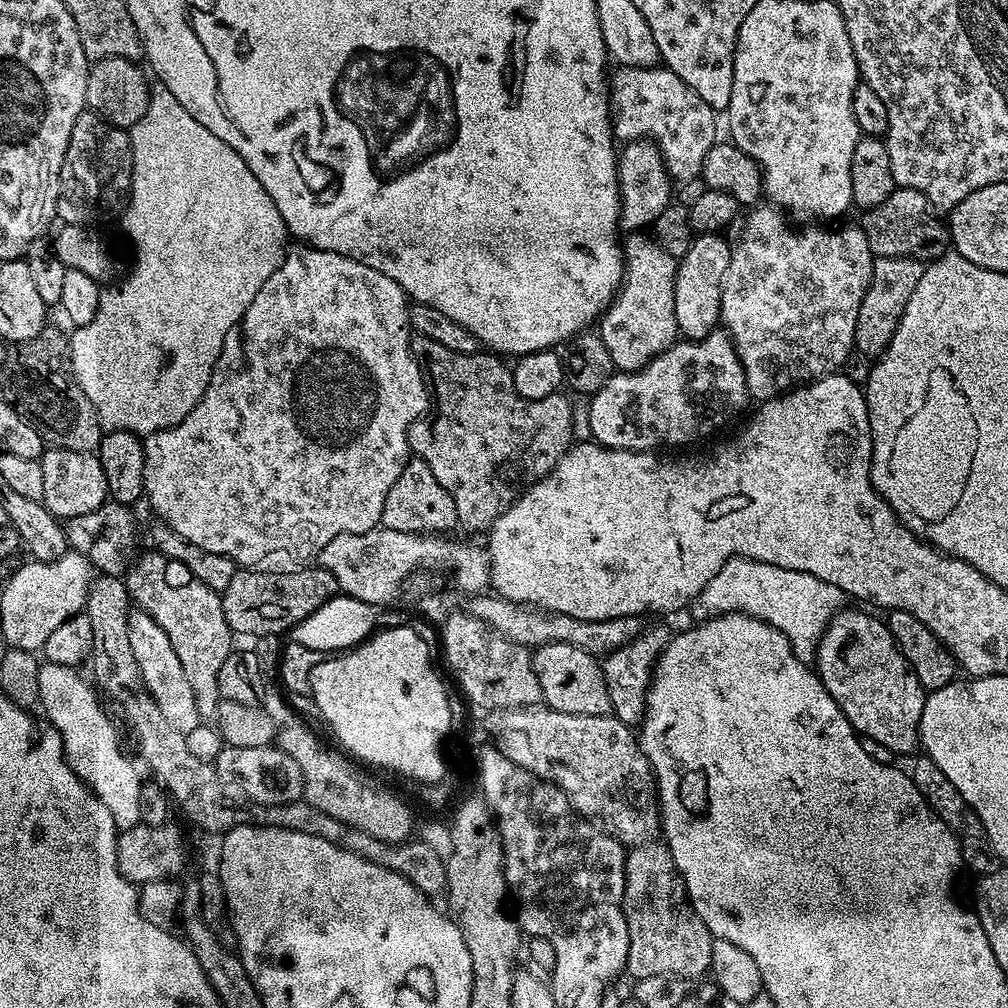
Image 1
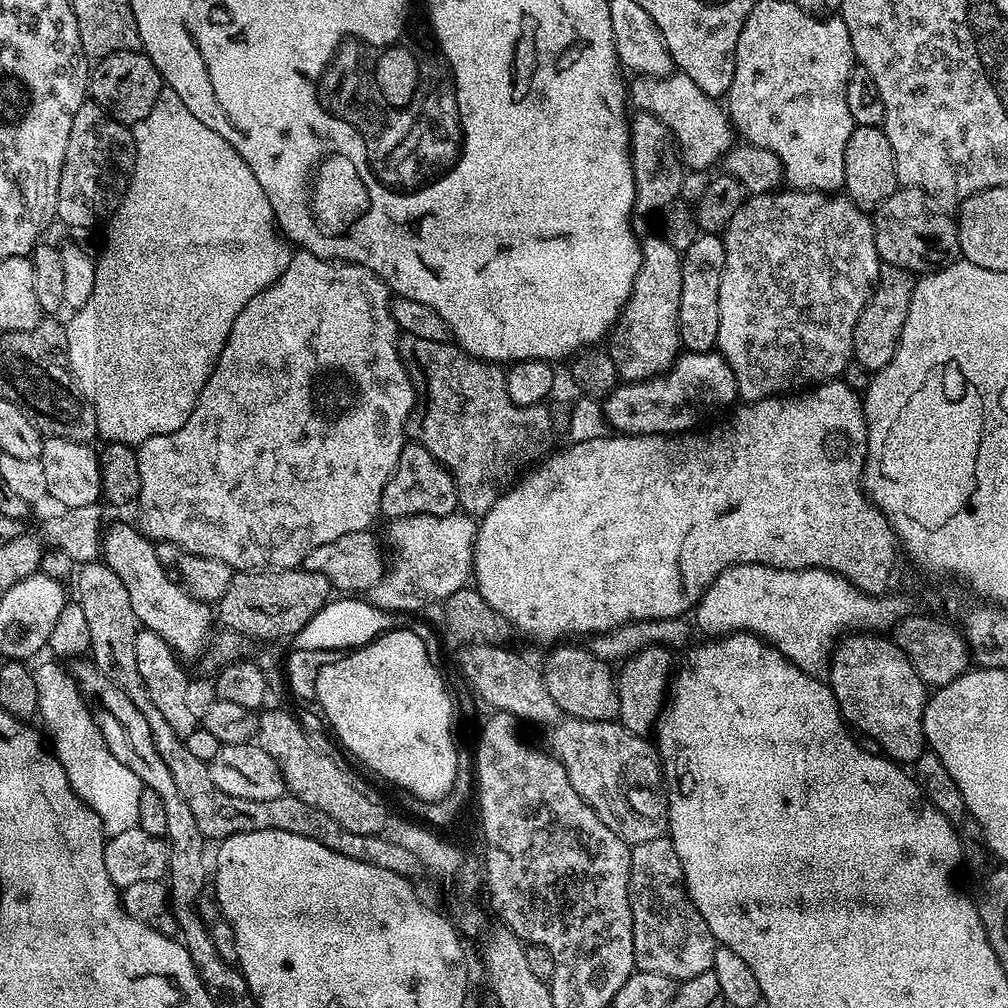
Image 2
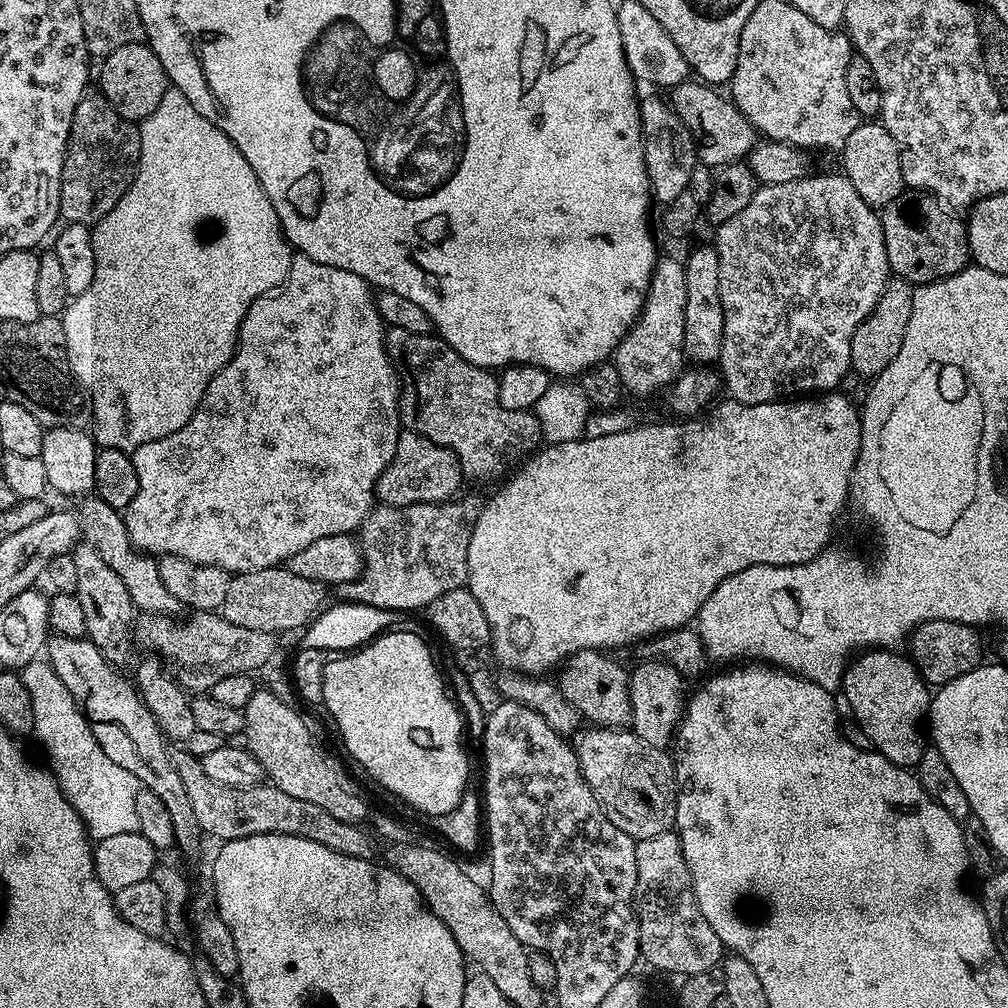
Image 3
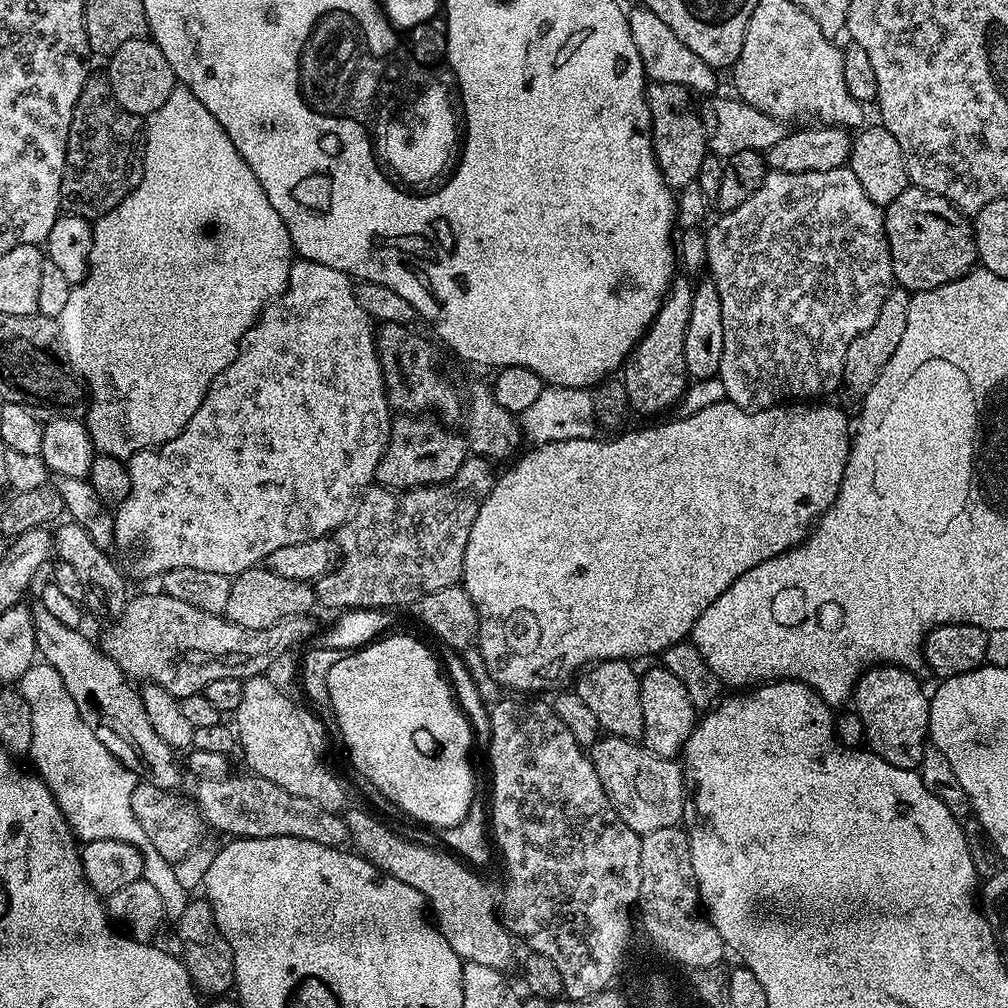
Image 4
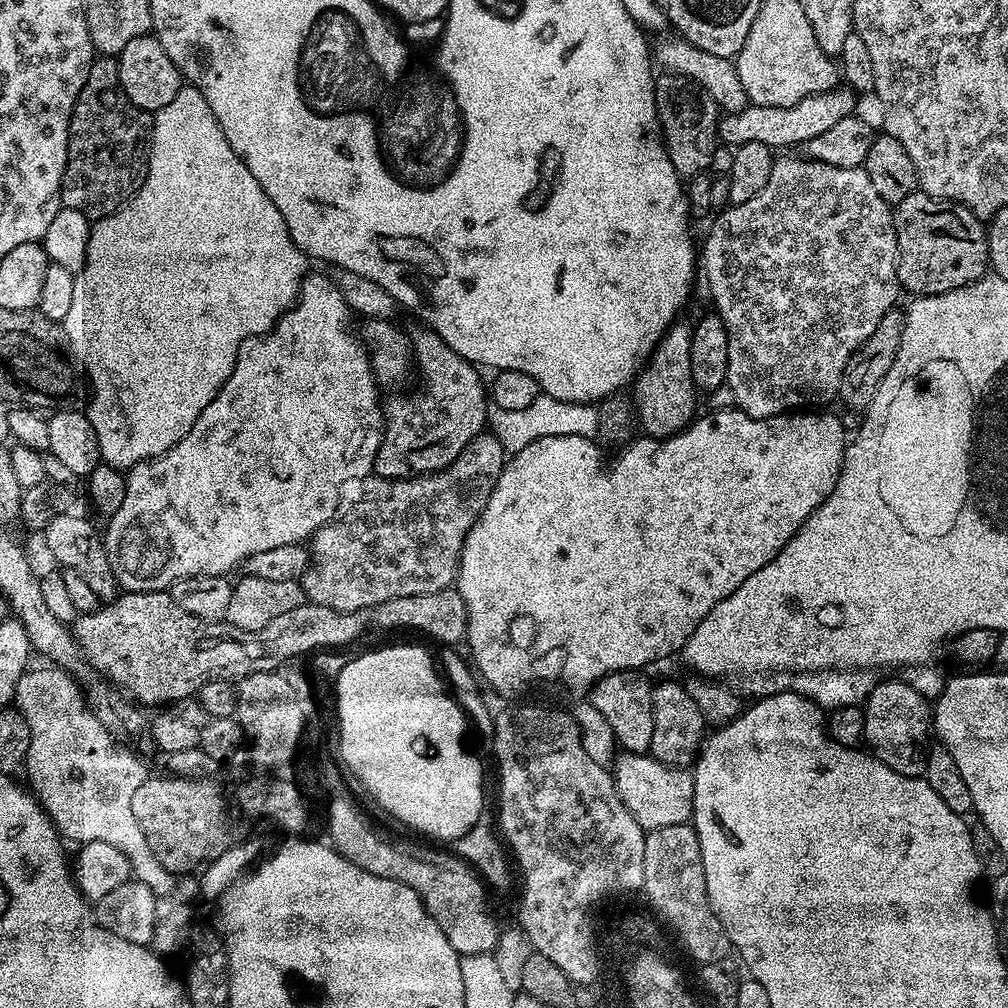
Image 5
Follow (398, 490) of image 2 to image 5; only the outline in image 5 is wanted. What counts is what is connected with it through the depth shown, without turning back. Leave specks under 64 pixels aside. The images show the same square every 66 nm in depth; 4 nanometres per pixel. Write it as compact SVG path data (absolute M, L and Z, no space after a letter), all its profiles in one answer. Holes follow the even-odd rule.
M427 326L411 329L412 359L415 371L420 371L420 380L424 385L420 392L408 392L405 396L392 396L383 401L384 433L376 455L375 475L388 480L404 480L408 476L418 476L425 472L437 472L458 454L478 435L485 431L490 411L490 392L486 380L480 377L481 369L471 364L462 354L450 347L437 332Z

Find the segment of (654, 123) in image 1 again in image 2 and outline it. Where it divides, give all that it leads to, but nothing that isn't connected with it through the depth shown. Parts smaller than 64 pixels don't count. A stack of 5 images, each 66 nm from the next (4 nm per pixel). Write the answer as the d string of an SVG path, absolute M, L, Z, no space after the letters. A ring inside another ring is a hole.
M673 71L670 76L657 80L651 76L633 79L630 84L630 104L637 113L648 112L658 118L672 131L676 146L680 150L680 158L685 169L703 172L711 169L711 164L719 165L732 147L734 147L734 129L728 119L727 111L720 108L713 97L698 90L698 85L682 71Z

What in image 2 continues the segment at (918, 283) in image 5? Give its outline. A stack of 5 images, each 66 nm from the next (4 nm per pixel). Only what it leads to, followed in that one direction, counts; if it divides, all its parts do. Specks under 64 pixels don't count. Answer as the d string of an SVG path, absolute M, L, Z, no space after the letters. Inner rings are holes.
M903 186L897 187L894 194L890 194L890 198L886 198L886 202L882 202L882 206L878 206L874 215L872 216L872 225L874 226L874 242L878 246L878 254L881 261L889 268L904 268L906 271L913 274L923 274L926 272L936 272L939 268L945 268L954 263L954 261L961 259L960 243L958 242L958 230L956 229L956 220L953 219L945 209L932 203L930 199L922 190L917 188L906 188Z

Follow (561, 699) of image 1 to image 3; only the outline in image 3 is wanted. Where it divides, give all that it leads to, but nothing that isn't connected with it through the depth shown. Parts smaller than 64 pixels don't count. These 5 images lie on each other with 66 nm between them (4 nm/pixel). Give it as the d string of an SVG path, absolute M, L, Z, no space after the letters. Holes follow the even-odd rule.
M591 648L578 650L564 661L559 669L560 692L574 706L577 714L589 725L597 728L627 729L632 722L630 710L630 690L628 689L629 669L623 668L616 660L611 660L611 655ZM589 720L589 721L588 721Z

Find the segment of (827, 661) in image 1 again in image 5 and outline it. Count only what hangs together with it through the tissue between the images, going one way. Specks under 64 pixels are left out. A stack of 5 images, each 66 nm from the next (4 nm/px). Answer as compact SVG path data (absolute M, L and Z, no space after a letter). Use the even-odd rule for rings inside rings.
M889 678L872 687L872 692L862 707L864 710L863 743L869 744L867 747L870 749L871 755L876 756L886 766L890 766L890 770L898 770L898 774L923 777L930 747L930 725L934 720L933 713L930 711L929 697L918 694L918 690L914 690L914 686L910 686L906 682Z

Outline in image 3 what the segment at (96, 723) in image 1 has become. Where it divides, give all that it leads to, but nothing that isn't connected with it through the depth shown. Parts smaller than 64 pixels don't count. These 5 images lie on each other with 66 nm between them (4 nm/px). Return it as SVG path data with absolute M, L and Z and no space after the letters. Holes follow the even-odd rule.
M37 658L20 672L26 690L30 690L30 702L34 705L34 736L40 739L44 752L48 755L47 767L56 775L62 794L78 810L82 822L88 827L89 837L96 840L114 838L114 834L130 834L138 829L136 803L142 791L138 778L130 770L122 770L115 762L110 762L98 746L79 706L70 698L70 690L54 674L47 659Z

